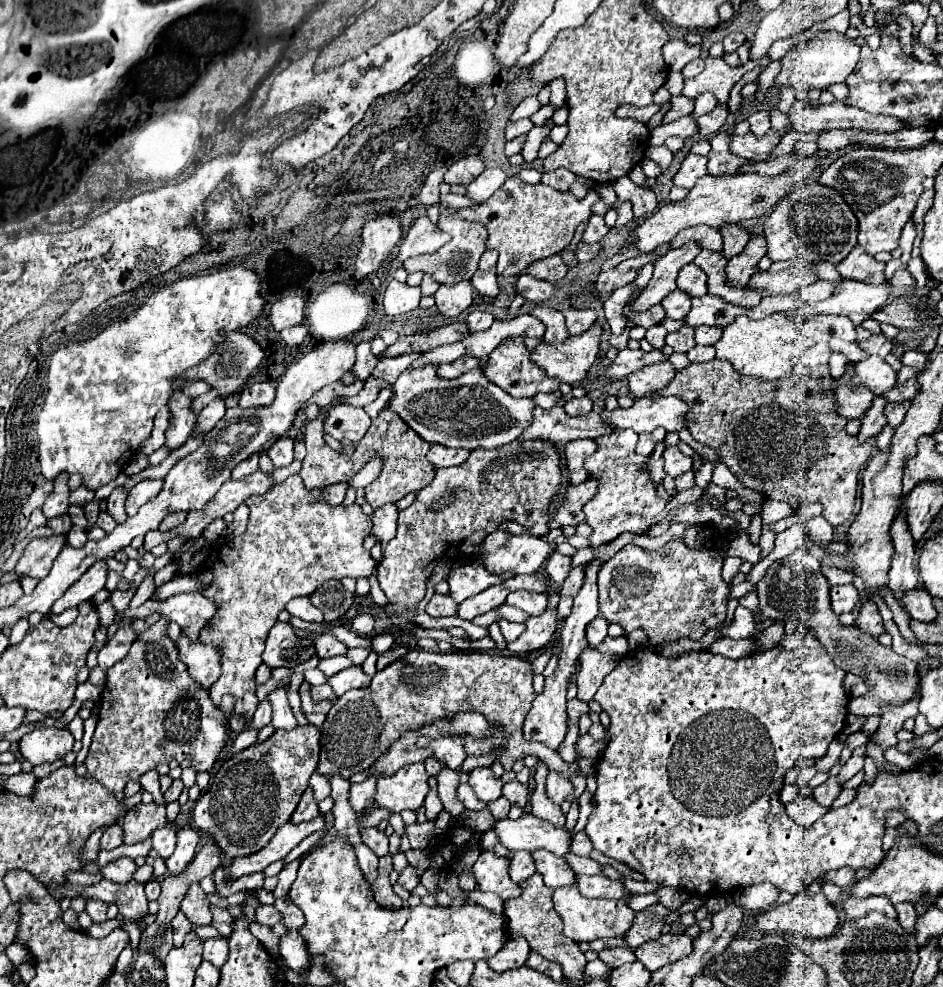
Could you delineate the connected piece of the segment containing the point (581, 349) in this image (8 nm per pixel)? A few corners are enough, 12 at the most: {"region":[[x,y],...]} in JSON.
{"region":[[604,328],[558,346],[538,340],[530,360],[548,376],[576,384],[598,356]]}

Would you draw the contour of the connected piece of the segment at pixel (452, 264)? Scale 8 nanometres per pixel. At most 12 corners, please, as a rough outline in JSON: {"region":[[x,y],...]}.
{"region":[[440,218],[452,240],[432,254],[404,262],[408,272],[440,284],[470,280],[478,268],[486,228]]}

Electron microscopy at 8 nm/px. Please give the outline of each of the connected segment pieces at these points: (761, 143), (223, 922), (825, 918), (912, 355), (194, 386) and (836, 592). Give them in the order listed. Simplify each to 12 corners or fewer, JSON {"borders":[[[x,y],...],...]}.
{"borders":[[[790,130],[756,138],[752,132],[732,136],[730,152],[746,160],[766,160],[768,152]],[[212,906],[212,926],[222,936],[232,934],[234,916]],[[822,892],[758,914],[754,930],[828,938],[840,914]],[[910,348],[902,354],[906,366],[922,370],[926,356]],[[194,380],[184,386],[184,394],[196,398],[210,390],[204,380]],[[854,584],[832,586],[830,600],[836,614],[852,612],[860,602]]]}

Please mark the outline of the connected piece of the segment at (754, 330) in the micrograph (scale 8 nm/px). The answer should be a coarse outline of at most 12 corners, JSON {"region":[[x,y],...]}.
{"region":[[786,312],[738,316],[714,344],[740,374],[792,374],[806,342]]}

